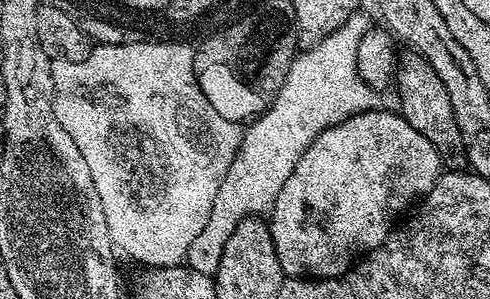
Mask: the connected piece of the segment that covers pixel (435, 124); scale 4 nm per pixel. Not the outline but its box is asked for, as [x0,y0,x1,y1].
[393,49,468,171]

